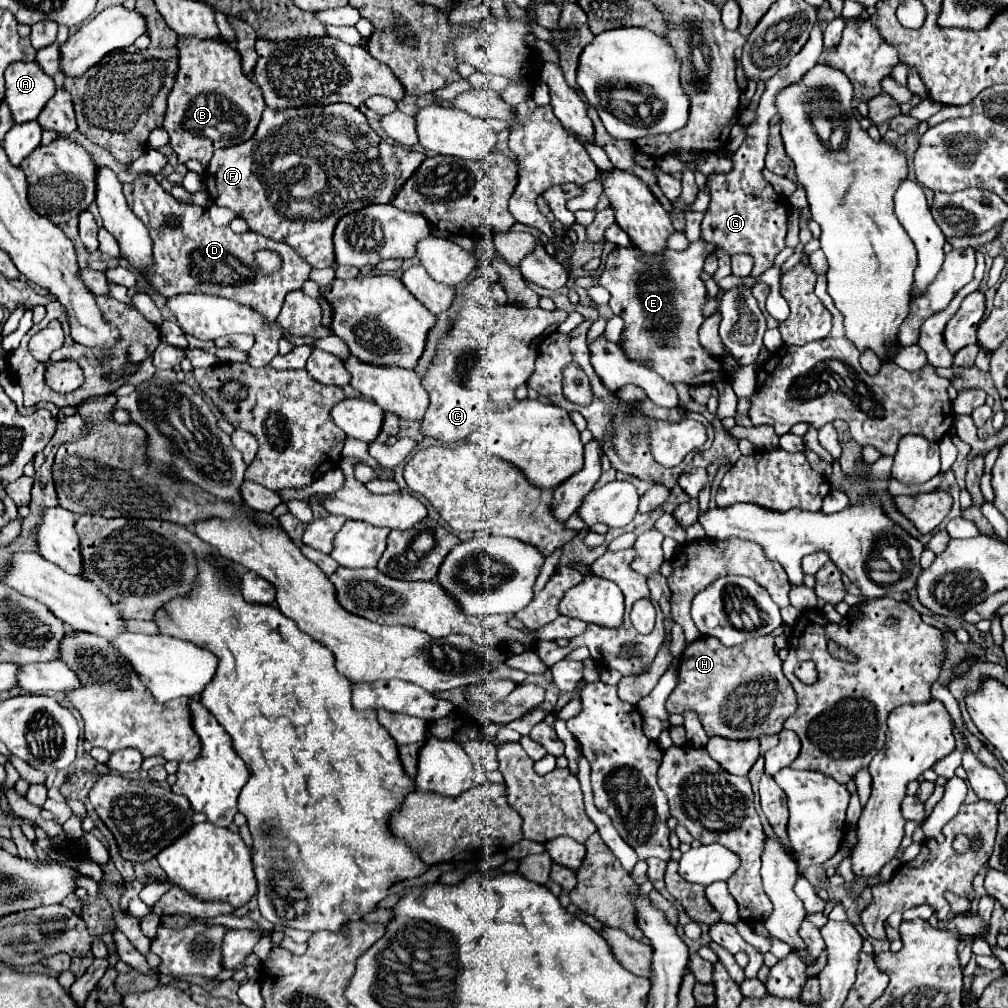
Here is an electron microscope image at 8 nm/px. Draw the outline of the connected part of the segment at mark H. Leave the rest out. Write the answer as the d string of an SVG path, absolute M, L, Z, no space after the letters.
M773 635L751 637L749 641L725 647L715 637L699 637L695 643L687 645L681 655L679 665L679 683L667 699L669 713L683 713L685 709L693 709L707 735L723 735L727 739L751 739L761 737L765 733L779 733L783 729L785 719L797 709L797 695L781 671L781 659L775 653Z

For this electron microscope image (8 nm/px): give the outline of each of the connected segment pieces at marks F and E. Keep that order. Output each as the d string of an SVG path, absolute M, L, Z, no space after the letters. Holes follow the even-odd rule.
M335 103L335 105L325 105L325 107L303 107L303 109L291 109L291 111L271 111L271 109L265 109L263 113L263 119L255 131L255 137L251 137L249 141L241 143L241 145L233 145L233 147L225 147L225 149L217 149L211 159L211 165L207 169L207 191L213 199L215 205L221 205L221 207L227 207L231 211L235 211L237 217L245 219L249 223L249 229L255 231L255 233L261 233L265 237L271 237L275 241L285 241L289 243L311 267L317 267L317 269L323 269L323 267L331 267L333 265L333 247L331 247L331 231L335 229L335 223L339 221L339 217L351 213L351 211L357 211L359 207L367 205L367 203L391 203L395 193L399 191L399 187L413 175L413 171L423 163L425 159L425 153L419 153L419 151L407 151L403 147L395 147L395 145L389 145L385 143L367 123L365 115L357 109L357 107L351 107L347 103Z
M701 239L691 243L685 251L663 251L651 253L651 257L635 247L617 247L607 257L603 273L593 275L597 285L611 293L611 309L625 321L619 347L625 357L649 367L667 383L707 385L725 381L727 359L733 359L725 347L725 353L715 357L699 343L699 327L705 321L703 305L707 303L707 289L699 279L703 261L713 253L709 243ZM645 363L651 365L645 365Z

